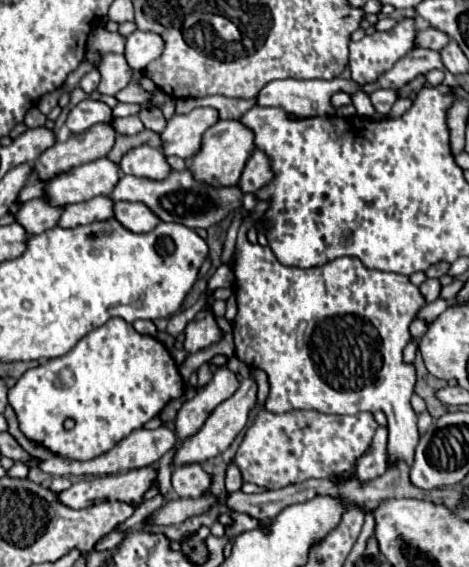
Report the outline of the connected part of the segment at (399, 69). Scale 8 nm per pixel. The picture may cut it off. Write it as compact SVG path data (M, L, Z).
M411 49L403 59L399 59L393 69L381 73L373 83L359 85L365 93L373 93L377 89L401 89L411 79L431 69L443 69L443 61L439 61L439 53L431 49Z

